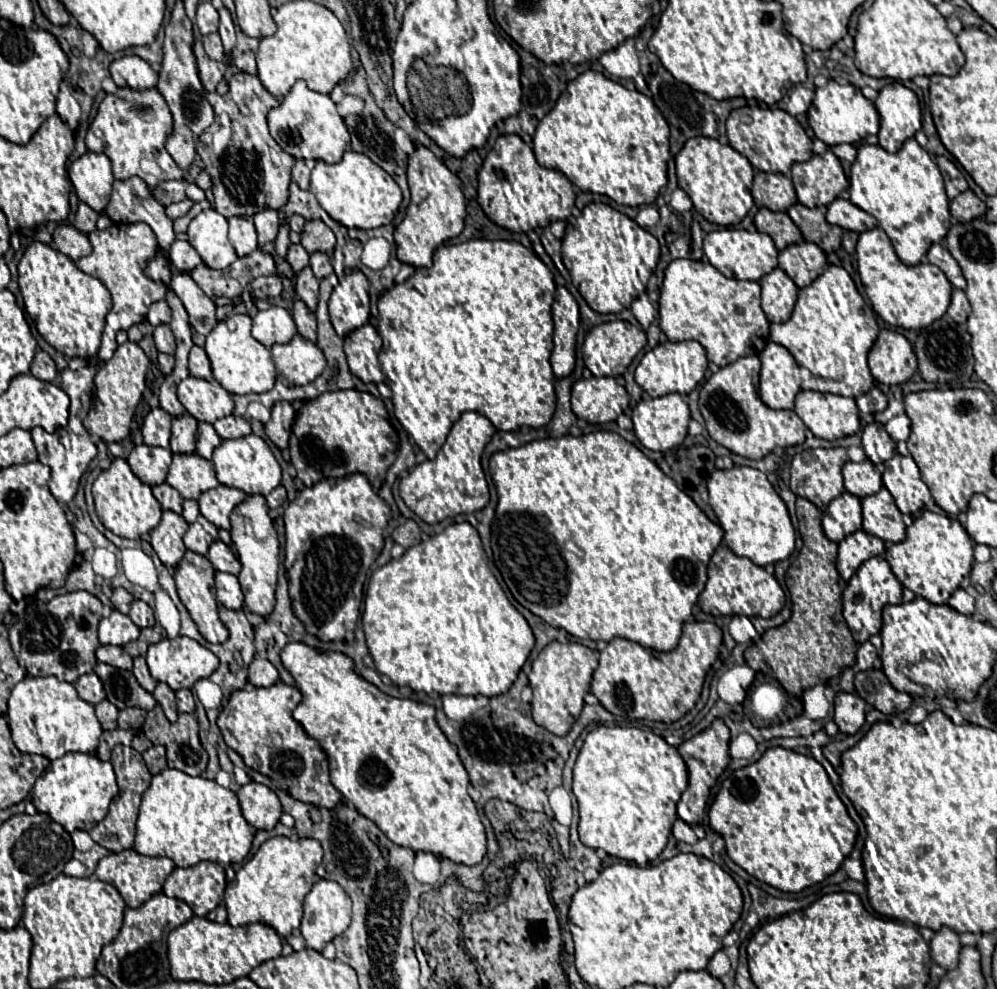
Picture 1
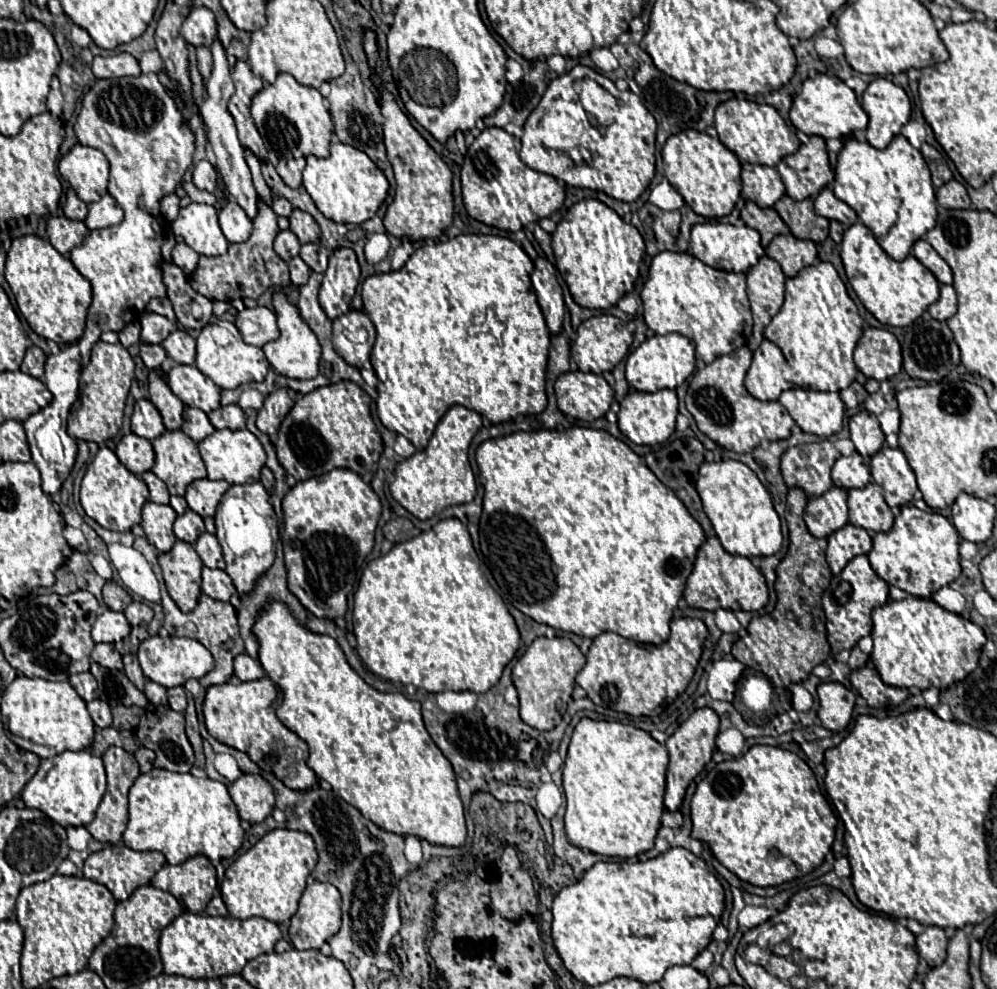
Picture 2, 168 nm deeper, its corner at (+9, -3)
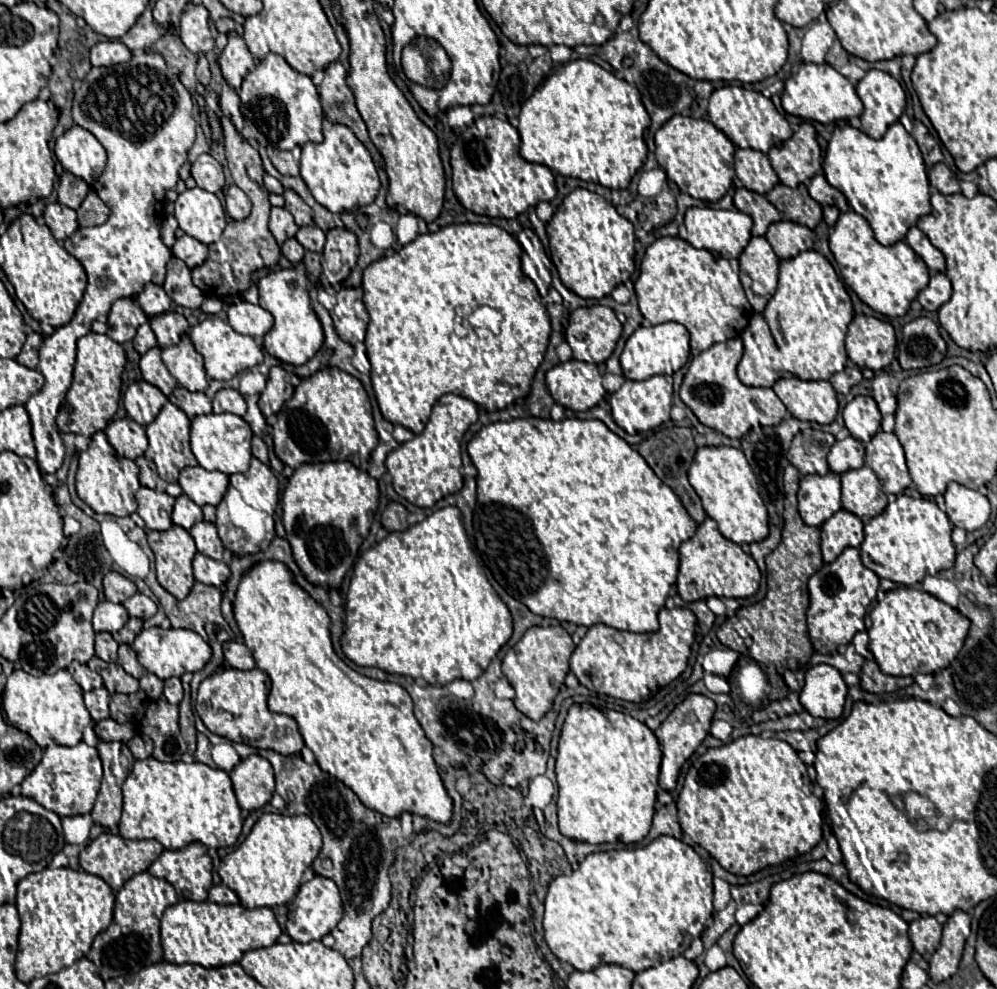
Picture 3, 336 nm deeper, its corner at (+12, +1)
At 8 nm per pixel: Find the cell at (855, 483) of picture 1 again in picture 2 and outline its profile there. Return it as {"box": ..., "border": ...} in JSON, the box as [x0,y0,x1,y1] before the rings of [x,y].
{"box":[831,451,871,489],"border":[[[853,451],[849,457],[839,457],[835,461],[831,479],[833,479],[833,485],[841,487],[841,489],[865,487],[871,481],[869,465],[857,451]]]}

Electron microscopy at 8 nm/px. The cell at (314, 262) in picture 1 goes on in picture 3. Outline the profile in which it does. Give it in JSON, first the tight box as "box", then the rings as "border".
{"box":[296,225,326,253],"border":[[[308,225],[308,227],[300,227],[296,233],[298,243],[306,249],[306,251],[314,251],[320,253],[324,243],[326,243],[326,233],[322,229],[318,229],[316,225]]]}

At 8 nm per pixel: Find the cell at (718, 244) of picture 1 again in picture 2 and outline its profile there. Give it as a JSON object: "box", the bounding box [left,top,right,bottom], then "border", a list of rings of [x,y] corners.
{"box":[691,223,763,273],"border":[[[697,223],[691,229],[691,253],[701,259],[703,263],[717,267],[717,269],[729,269],[729,271],[741,271],[745,273],[749,267],[753,267],[763,255],[759,233],[747,225],[729,225],[729,223]]]}

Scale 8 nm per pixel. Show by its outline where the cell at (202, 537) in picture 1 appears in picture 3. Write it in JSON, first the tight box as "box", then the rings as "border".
{"box":[172,495,202,531],"border":[[[180,495],[176,499],[176,505],[174,505],[172,523],[180,525],[180,527],[184,527],[188,531],[198,521],[202,521],[202,509],[192,499],[188,499],[186,495]]]}

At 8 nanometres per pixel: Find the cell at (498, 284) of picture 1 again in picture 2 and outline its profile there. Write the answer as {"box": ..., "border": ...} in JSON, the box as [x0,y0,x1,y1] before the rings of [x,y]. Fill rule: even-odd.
{"box":[363,235,551,449],"border":[[[457,235],[451,241],[445,243],[433,243],[433,241],[425,241],[429,245],[423,245],[419,249],[415,249],[415,253],[409,257],[409,261],[399,269],[399,271],[389,271],[389,273],[379,273],[379,275],[371,275],[363,281],[363,309],[369,315],[369,319],[373,321],[375,329],[377,329],[377,339],[375,345],[371,349],[371,365],[375,369],[375,375],[379,379],[377,383],[377,413],[381,423],[407,437],[415,449],[425,449],[435,425],[439,423],[439,419],[445,415],[445,411],[453,405],[463,405],[467,409],[477,411],[479,415],[487,417],[491,423],[505,423],[515,419],[517,415],[533,415],[533,413],[541,413],[547,405],[547,395],[545,395],[545,371],[547,371],[547,353],[549,353],[549,343],[551,343],[551,333],[545,325],[545,317],[541,313],[541,307],[537,303],[537,295],[533,293],[533,285],[531,285],[531,271],[533,271],[533,261],[531,257],[511,239],[501,237],[501,235]],[[493,309],[499,317],[501,323],[505,323],[505,331],[501,335],[501,341],[497,341],[491,333],[477,333],[477,335],[469,335],[469,327],[475,323],[483,323],[485,321],[485,311]]]}

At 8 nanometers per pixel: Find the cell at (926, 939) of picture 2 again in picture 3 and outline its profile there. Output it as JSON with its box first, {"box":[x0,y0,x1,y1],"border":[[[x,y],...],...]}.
{"box":[908,915,942,955],"border":[[[922,915],[910,923],[908,937],[920,955],[932,955],[942,939],[942,925],[934,917]]]}

